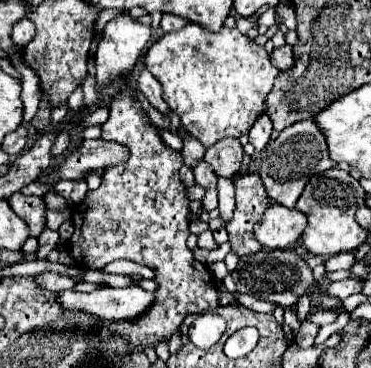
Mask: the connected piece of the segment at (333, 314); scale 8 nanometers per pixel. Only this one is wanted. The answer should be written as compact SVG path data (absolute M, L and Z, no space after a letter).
M317 310L310 318L310 321L318 326L330 324L336 320L338 312L334 310Z

